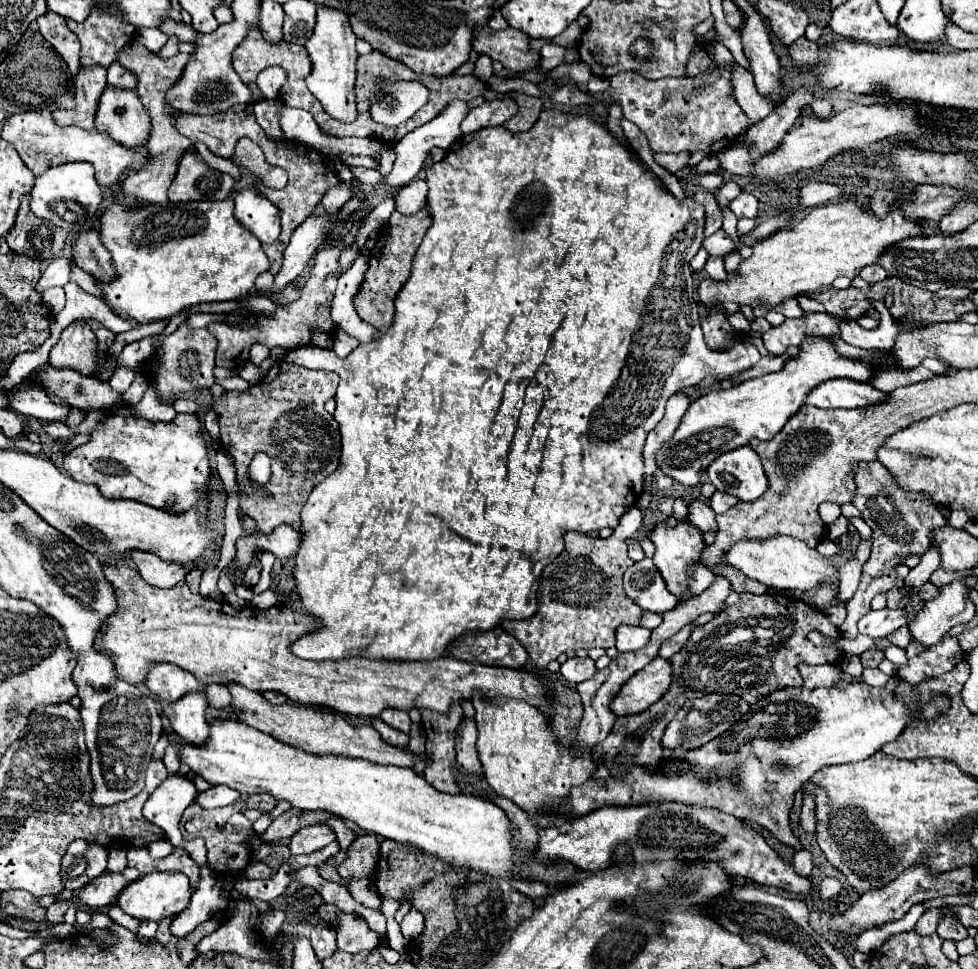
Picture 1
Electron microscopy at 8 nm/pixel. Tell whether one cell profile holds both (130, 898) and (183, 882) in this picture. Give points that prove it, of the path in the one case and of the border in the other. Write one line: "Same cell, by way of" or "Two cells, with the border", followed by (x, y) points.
Same cell, by way of (156, 888)

